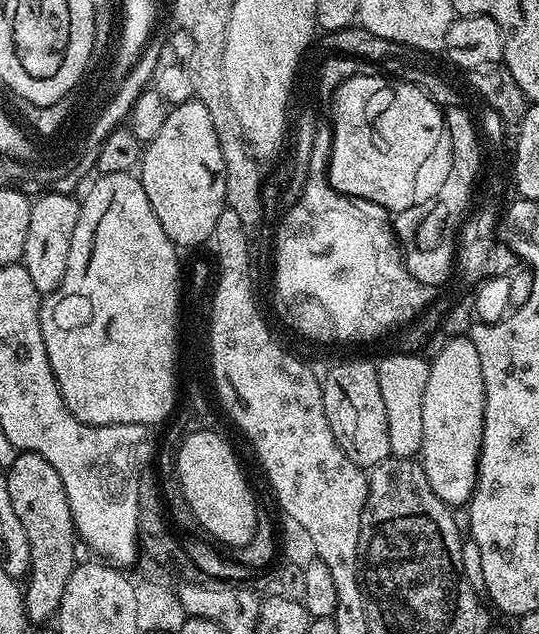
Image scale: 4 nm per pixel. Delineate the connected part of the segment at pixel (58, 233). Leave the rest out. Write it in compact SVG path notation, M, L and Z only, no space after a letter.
M47 192L34 197L29 214L29 234L25 237L25 250L21 261L25 270L29 270L29 278L33 278L33 286L40 294L57 290L61 286L61 278L65 278L65 270L69 266L69 246L73 242L73 230L77 226L80 201L66 196L63 192Z

